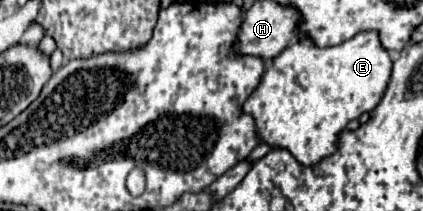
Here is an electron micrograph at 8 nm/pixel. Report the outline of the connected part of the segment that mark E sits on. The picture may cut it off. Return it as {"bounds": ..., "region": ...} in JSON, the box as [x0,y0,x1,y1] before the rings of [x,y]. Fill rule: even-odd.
{"bounds":[242,32,390,166],"region":[[[360,32],[328,48],[318,48],[308,38],[302,38],[272,60],[242,110],[254,118],[258,138],[264,144],[292,152],[302,166],[314,166],[338,150],[340,134],[350,120],[378,106],[390,72],[390,56],[376,32]]]}

